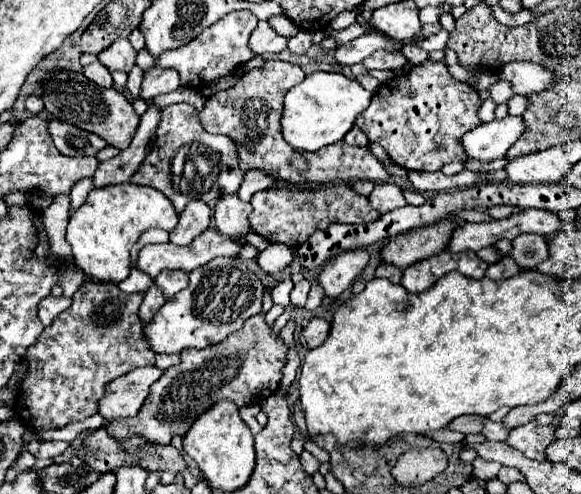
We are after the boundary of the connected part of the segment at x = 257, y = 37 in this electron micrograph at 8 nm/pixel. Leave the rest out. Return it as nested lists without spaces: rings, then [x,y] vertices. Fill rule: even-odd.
[[[261,22],[249,38],[249,48],[253,54],[279,54],[287,48],[287,38],[279,36],[267,22]]]

